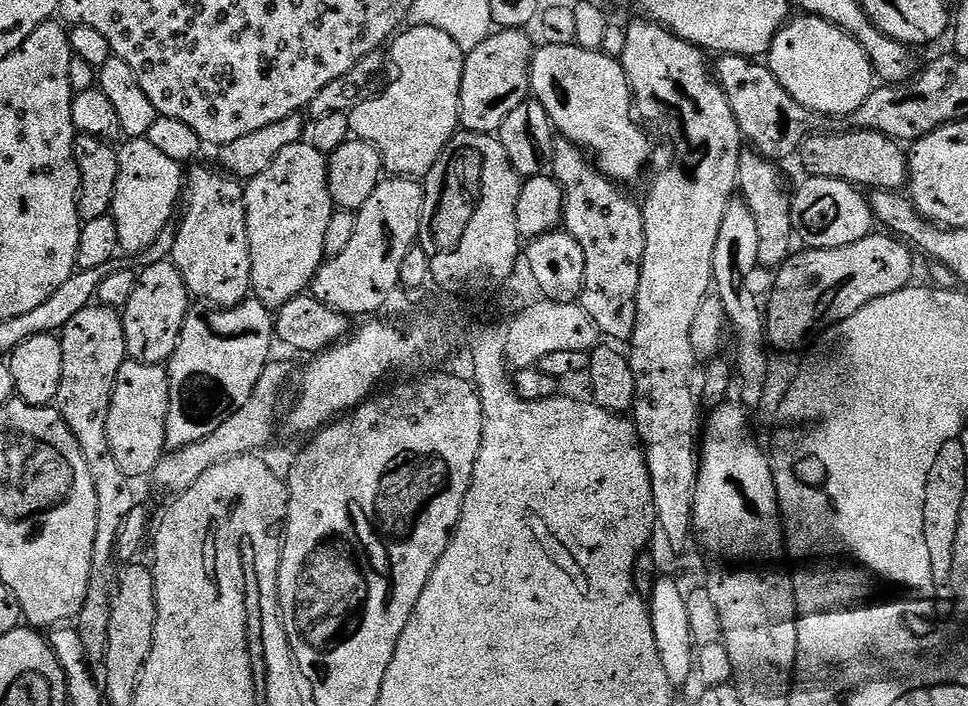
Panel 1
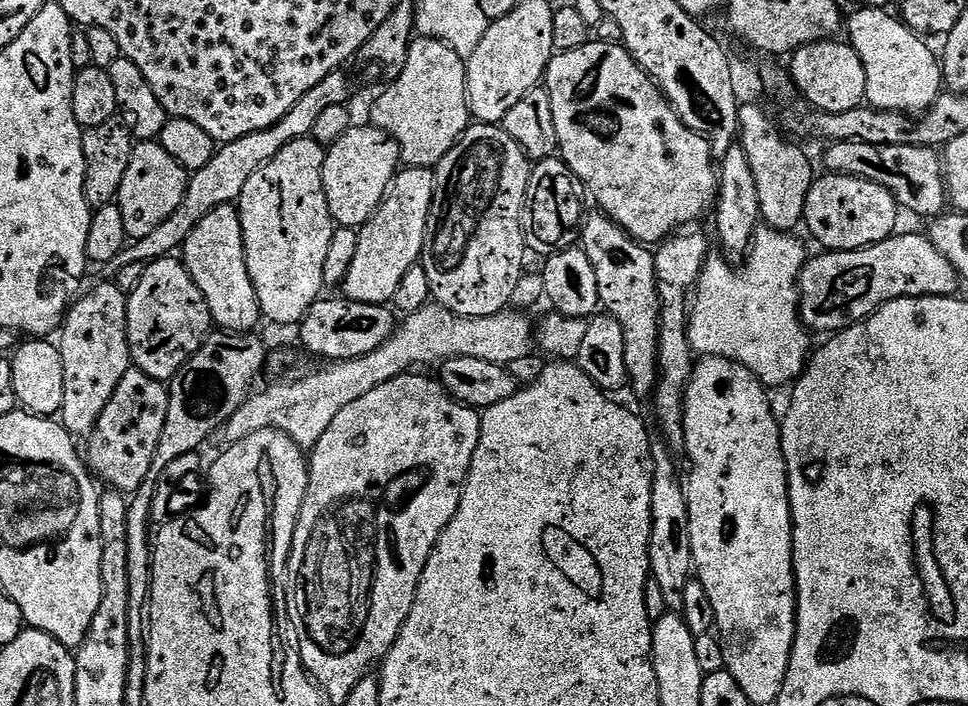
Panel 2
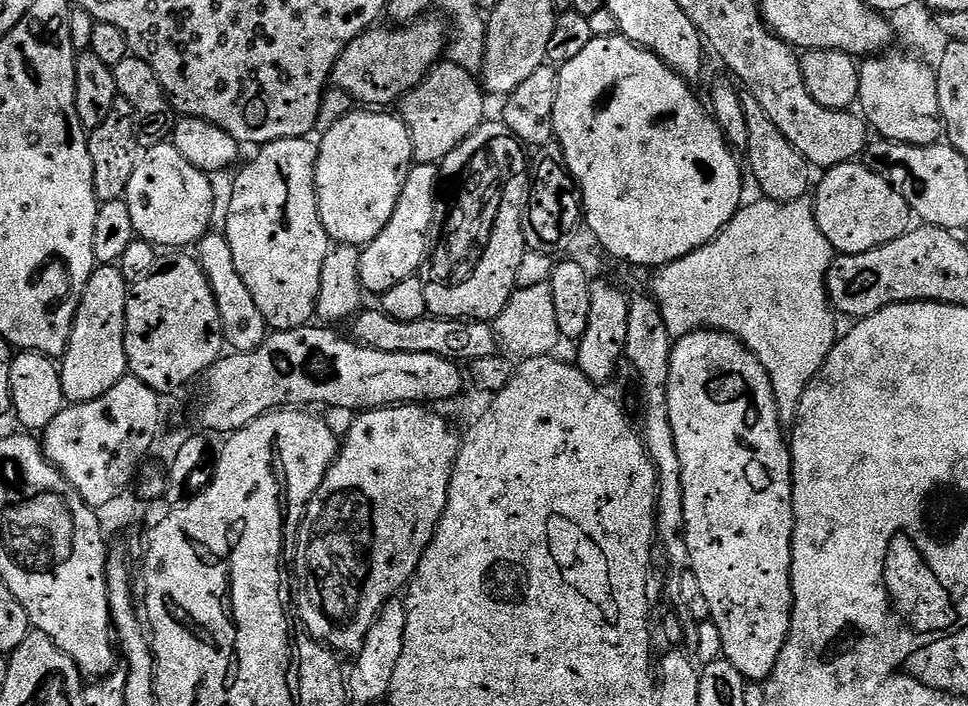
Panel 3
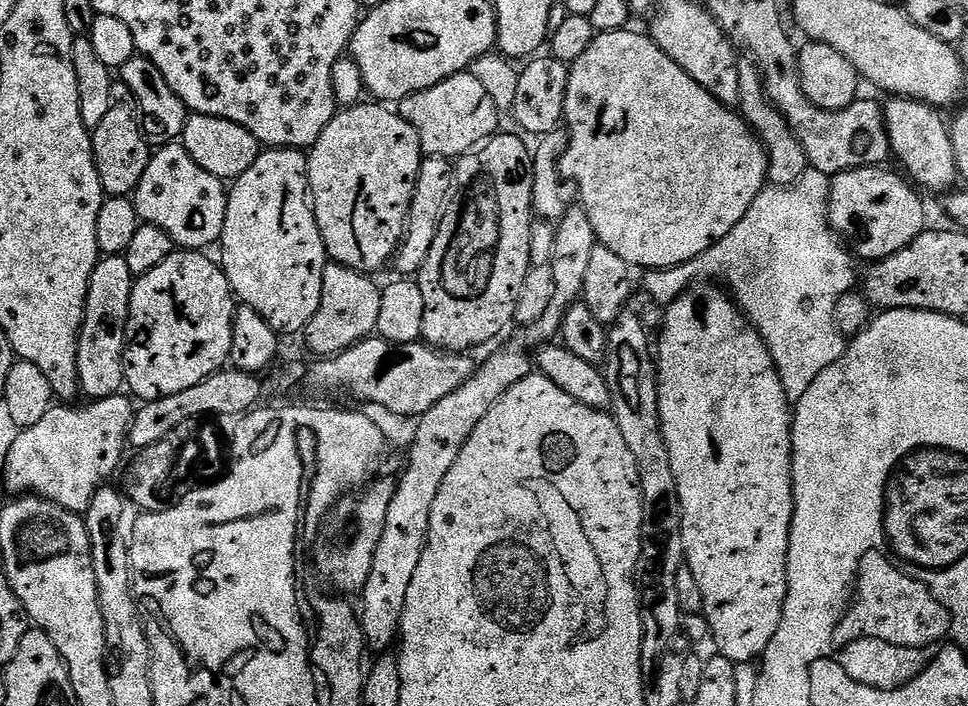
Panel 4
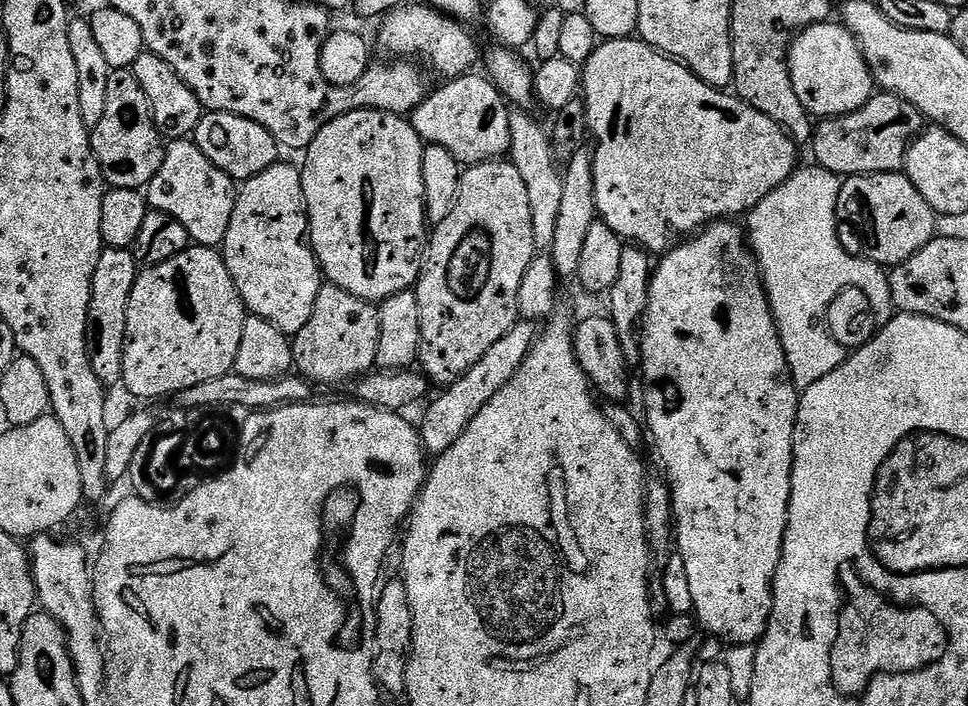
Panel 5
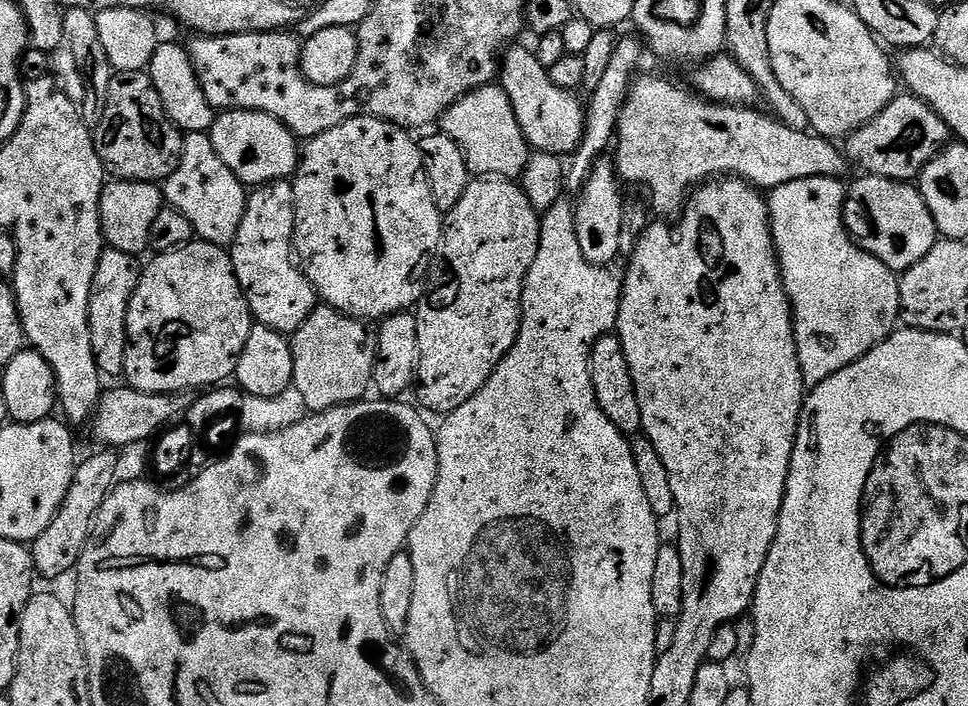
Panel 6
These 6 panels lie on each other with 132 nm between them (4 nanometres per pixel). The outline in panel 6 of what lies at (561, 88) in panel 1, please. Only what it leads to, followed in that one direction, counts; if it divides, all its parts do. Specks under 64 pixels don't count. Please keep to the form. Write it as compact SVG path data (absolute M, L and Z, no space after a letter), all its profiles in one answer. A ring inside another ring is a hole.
M640 74L633 79L628 89L628 97L620 110L620 121L616 126L614 141L616 175L625 185L637 184L638 187L644 188L643 195L651 211L660 215L657 217L675 217L683 209L686 197L693 191L694 186L713 178L735 178L744 180L757 190L771 190L786 182L798 182L802 178L840 178L845 175L843 172L850 168L845 153L841 149L839 152L836 149L839 147L824 136L815 135L811 131L799 132L771 115L768 117L760 112L752 112L756 110L748 106L713 104L689 92L683 92L672 80Z

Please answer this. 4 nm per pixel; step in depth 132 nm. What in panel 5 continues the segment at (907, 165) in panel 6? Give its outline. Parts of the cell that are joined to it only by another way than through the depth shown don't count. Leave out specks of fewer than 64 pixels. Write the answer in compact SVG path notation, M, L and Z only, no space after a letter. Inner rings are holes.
M874 94L858 110L845 116L821 119L812 133L810 151L816 155L815 163L834 175L869 176L875 172L898 172L908 157L908 146L924 131L923 114L910 102L897 96Z

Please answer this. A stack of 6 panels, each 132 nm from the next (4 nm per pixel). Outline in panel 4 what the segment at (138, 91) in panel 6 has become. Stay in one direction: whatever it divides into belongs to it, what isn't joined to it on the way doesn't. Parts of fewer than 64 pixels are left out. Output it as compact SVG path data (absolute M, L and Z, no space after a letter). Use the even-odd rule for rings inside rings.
M113 103L110 114L98 122L91 133L92 153L98 166L100 184L108 196L131 197L136 191L138 182L142 182L142 174L146 174L146 166L152 160L153 149L148 137L144 135L142 117L135 103Z

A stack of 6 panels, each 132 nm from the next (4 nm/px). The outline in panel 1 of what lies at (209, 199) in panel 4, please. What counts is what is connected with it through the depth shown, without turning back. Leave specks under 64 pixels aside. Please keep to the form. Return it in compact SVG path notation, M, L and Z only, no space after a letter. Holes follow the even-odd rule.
M128 138L123 141L124 145L119 145L118 151L120 154L120 161L118 162L118 186L114 190L114 202L112 203L112 211L110 213L112 221L118 226L118 242L120 243L120 252L126 254L126 252L136 252L136 254L143 253L144 249L149 248L151 244L156 241L158 234L162 234L162 230L169 227L173 223L172 211L177 208L182 200L182 193L186 188L186 172L181 164L174 162L174 158L166 158L166 154L160 153L155 146L150 146L150 142L147 138Z

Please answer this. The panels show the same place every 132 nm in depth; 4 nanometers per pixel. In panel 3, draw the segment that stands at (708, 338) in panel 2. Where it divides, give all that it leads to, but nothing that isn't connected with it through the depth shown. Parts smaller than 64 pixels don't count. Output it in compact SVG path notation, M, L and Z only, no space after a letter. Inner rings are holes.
M756 198L753 204L751 202L745 203L740 211L736 213L734 219L706 246L694 250L694 254L686 254L686 258L678 258L674 262L667 264L664 268L659 269L653 275L656 277L652 280L652 289L650 289L650 292L657 306L660 307L662 322L666 322L666 330L672 336L673 341L681 340L686 334L701 330L729 332L731 336L737 336L755 354L758 362L762 362L766 374L770 374L770 382L774 386L776 405L778 406L778 414L780 415L780 427L785 430L791 430L796 424L798 406L802 402L802 394L806 394L806 386L810 386L810 382L818 374L818 370L822 370L822 366L826 362L830 350L835 346L838 339L838 331L836 332L836 320L838 321L838 316L833 309L831 300L828 298L828 271L833 259L834 249L830 246L826 234L822 234L822 230L818 230L816 209L811 199L805 198L795 200L789 204L780 204L776 200Z

